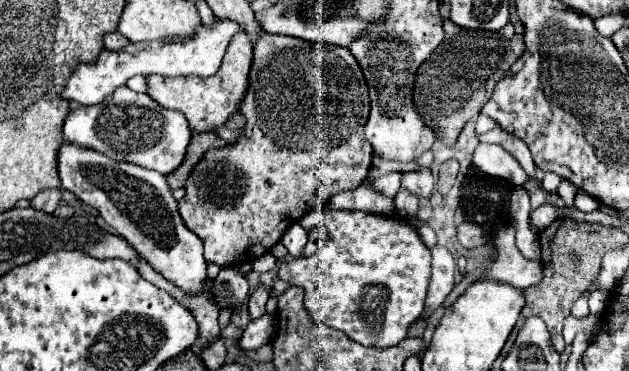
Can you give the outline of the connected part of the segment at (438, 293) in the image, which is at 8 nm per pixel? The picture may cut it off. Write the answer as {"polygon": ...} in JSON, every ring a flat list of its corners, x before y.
{"polygon":[[434,245,432,247,432,277,428,285,426,305,420,317,430,317,444,303,444,299,454,287,454,271,456,271,456,259,452,257,452,253,442,245]]}

